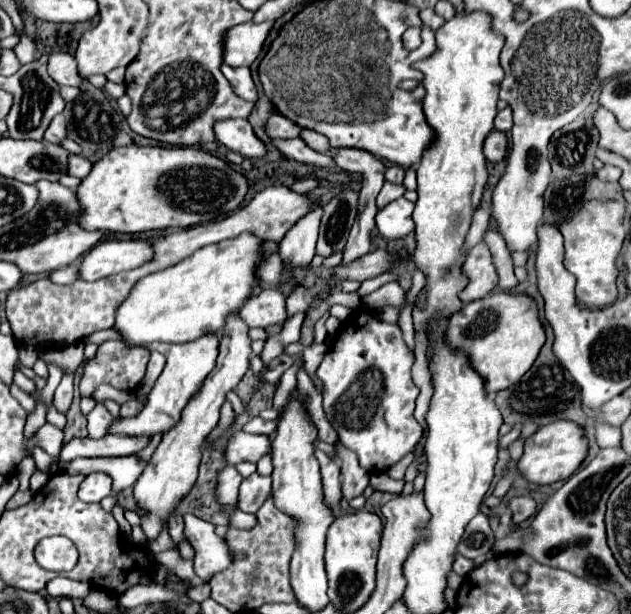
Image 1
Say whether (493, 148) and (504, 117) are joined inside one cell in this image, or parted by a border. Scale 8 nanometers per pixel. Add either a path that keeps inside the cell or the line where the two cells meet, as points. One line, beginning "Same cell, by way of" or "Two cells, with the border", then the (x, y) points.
Two cells, with the border (495, 130), (498, 130), (499, 132), (509, 135)

